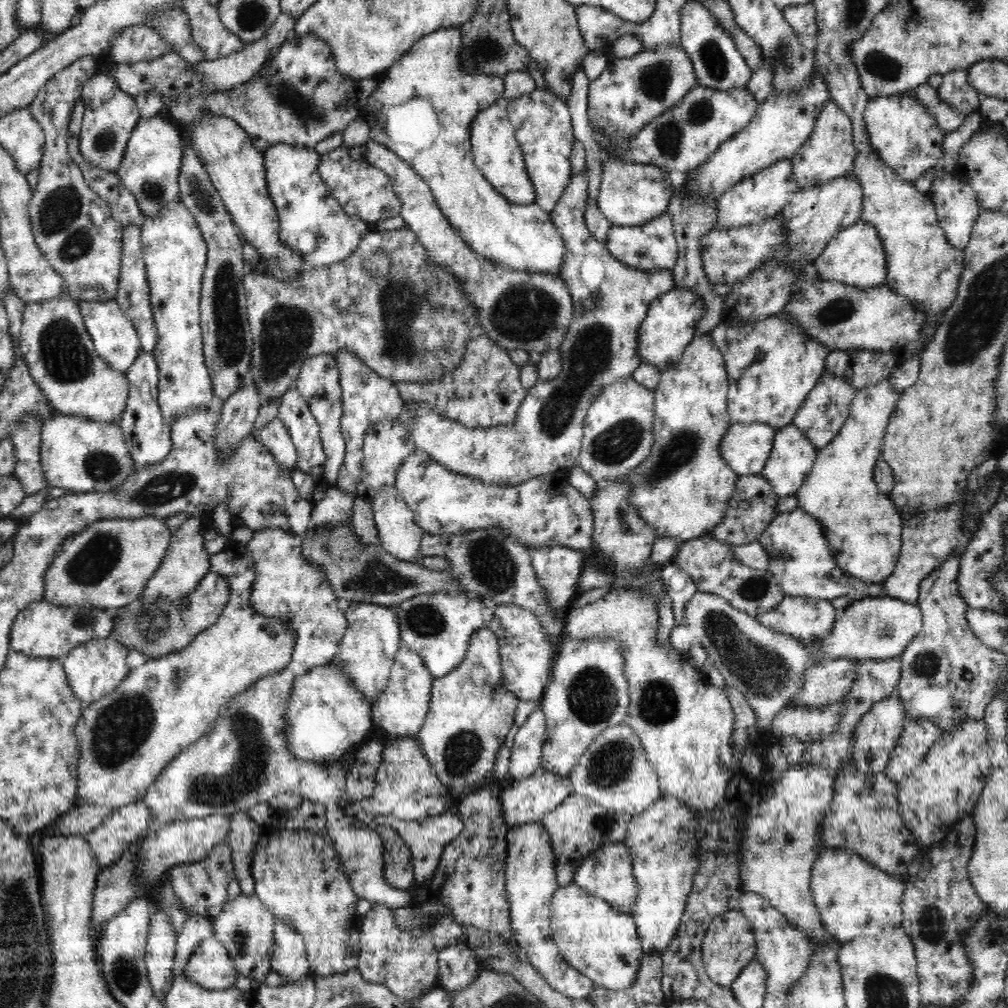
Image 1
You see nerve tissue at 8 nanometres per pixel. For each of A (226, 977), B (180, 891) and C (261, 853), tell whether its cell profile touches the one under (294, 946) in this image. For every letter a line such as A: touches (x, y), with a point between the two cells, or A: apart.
A: apart
B: apart
C: touches (301, 938)

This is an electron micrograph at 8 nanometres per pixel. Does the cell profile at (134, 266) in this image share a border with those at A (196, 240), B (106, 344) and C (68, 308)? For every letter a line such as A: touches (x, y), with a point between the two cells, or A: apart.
A: touches (148, 290)
B: touches (131, 323)
C: apart

